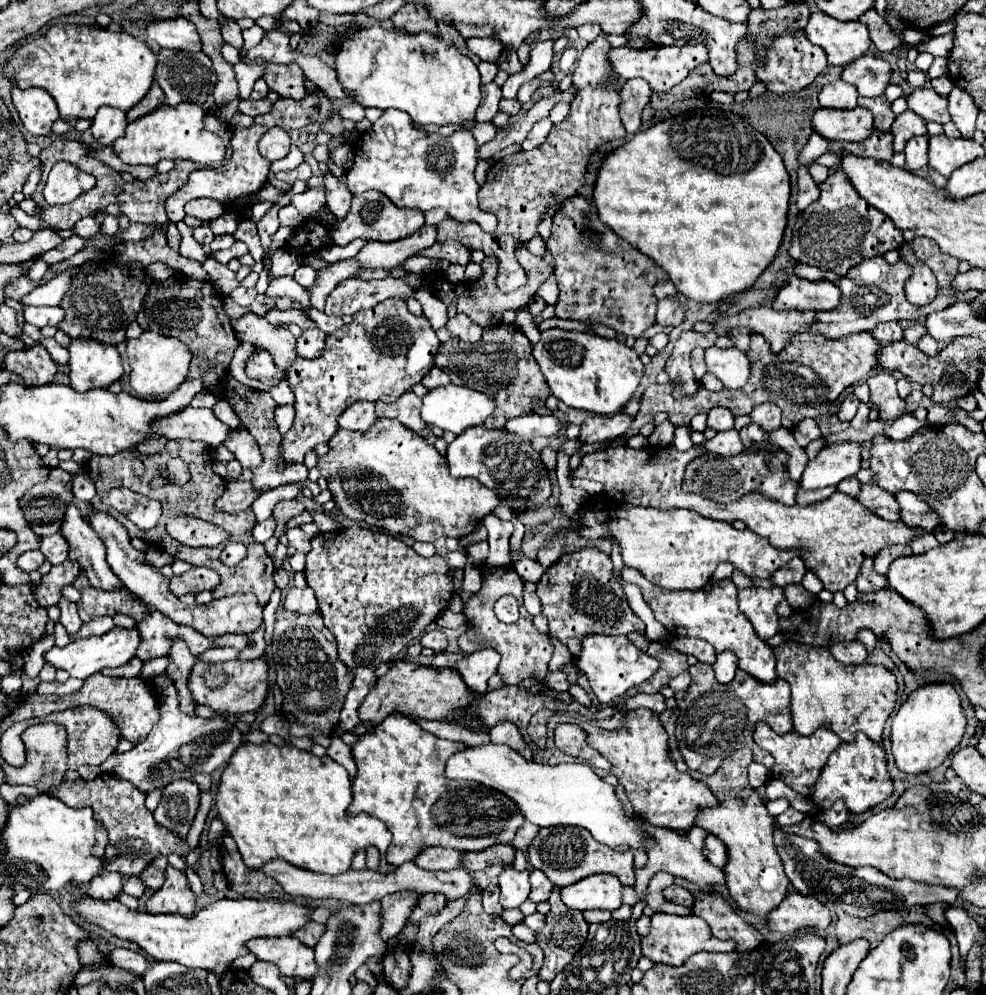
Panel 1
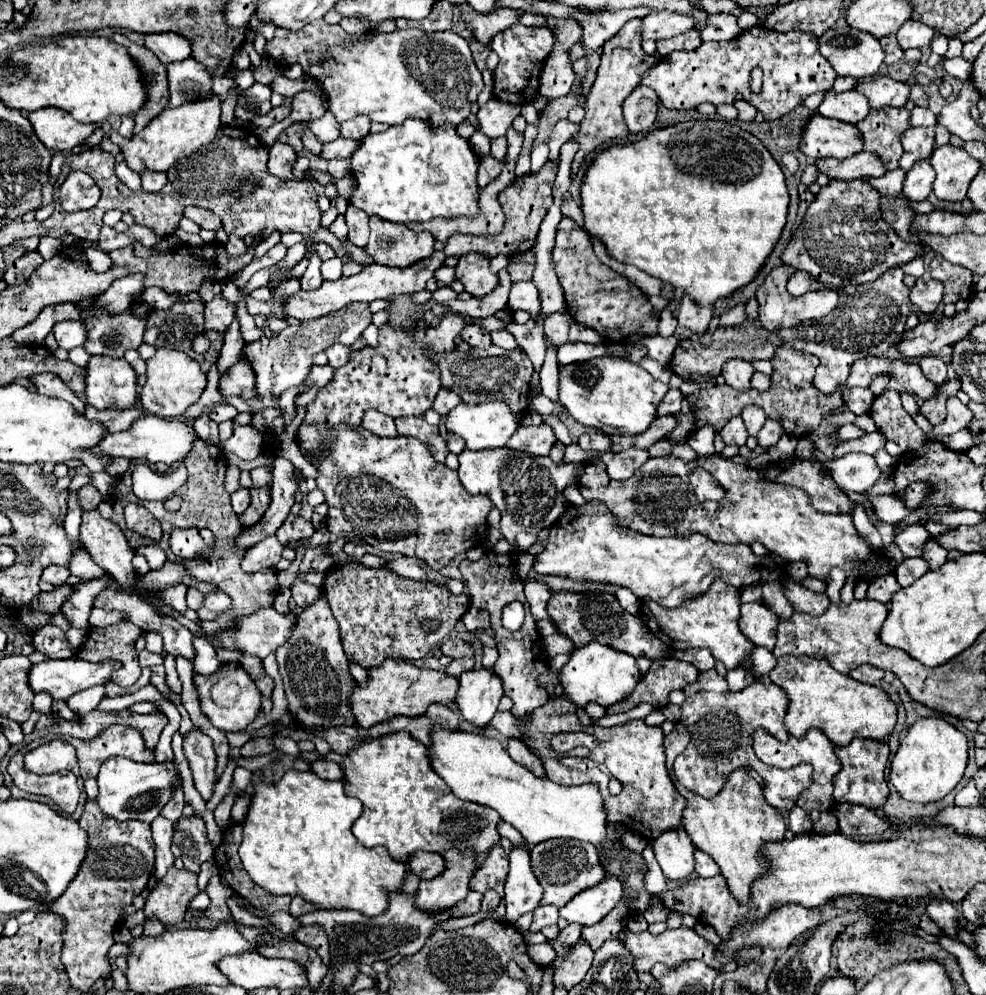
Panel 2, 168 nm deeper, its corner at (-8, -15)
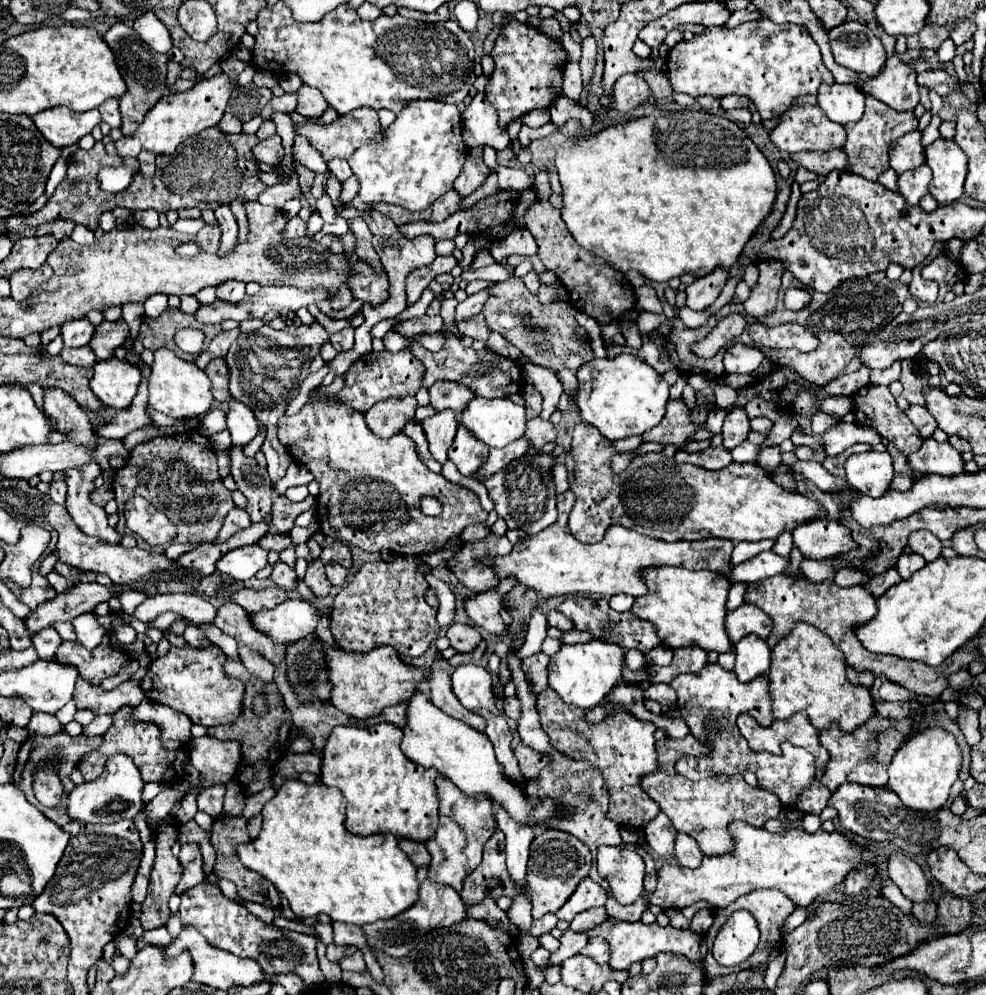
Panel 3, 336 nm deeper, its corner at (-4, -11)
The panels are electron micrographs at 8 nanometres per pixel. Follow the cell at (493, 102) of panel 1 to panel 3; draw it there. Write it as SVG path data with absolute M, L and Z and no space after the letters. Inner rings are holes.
M477 92L463 112L463 140L467 148L485 144L503 150L509 146L509 134L497 126L497 110L485 98L485 92Z

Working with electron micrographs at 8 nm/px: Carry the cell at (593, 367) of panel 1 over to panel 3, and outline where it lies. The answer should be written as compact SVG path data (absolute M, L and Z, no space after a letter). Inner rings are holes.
M621 354L617 358L595 358L583 364L577 372L579 394L577 406L583 422L595 426L607 440L623 440L629 436L641 436L649 428L657 426L665 416L669 400L669 384L655 368L639 360L633 354Z

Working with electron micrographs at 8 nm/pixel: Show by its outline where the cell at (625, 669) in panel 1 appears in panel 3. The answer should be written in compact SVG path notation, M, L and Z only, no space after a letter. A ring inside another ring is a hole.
M591 640L587 644L561 644L561 650L549 660L549 686L563 698L563 702L583 710L595 708L611 688L621 680L623 650L615 644Z

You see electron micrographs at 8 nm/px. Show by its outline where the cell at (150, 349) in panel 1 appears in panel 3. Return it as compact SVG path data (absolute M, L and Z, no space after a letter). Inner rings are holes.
M167 348L155 352L155 362L151 366L149 378L149 406L157 412L163 412L171 418L185 420L185 418L203 418L213 404L211 394L211 380L209 376L197 368L193 362L177 358Z

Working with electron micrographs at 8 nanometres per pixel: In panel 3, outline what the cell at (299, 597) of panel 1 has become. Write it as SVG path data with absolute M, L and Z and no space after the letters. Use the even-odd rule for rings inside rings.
M275 562L271 564L273 566L273 572L271 572L271 580L283 588L283 590L295 590L295 580L297 580L297 574L295 570L291 570L287 564L283 562Z

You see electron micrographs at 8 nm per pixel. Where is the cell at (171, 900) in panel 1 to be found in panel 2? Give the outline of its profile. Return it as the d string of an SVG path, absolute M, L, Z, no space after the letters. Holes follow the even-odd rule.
M169 868L165 878L149 892L143 910L147 918L157 916L167 928L175 928L185 922L189 902L197 894L197 874Z

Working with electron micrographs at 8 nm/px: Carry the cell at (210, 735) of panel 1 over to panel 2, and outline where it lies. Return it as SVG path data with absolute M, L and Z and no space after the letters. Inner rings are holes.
M109 758L97 776L99 780L99 796L97 802L101 810L117 820L145 820L153 822L161 808L171 800L173 792L177 790L175 782L181 782L183 788L183 778L175 768L175 762L153 762L153 764L141 764L133 762L129 758Z

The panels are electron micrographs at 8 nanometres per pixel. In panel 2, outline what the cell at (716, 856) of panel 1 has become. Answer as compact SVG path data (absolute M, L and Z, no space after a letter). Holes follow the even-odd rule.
M697 850L695 852L695 872L703 878L711 878L711 876L719 874L719 866L715 864L715 860L709 854Z

